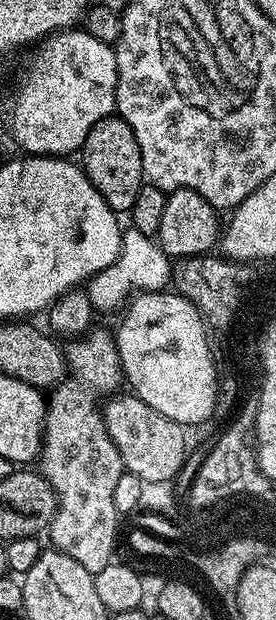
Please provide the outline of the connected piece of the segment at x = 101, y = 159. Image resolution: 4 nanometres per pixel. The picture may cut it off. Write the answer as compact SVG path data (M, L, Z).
M118 115L102 118L90 130L82 149L82 167L88 173L90 182L102 194L102 198L112 211L117 214L131 213L134 198L138 194L140 185L145 183L142 154L138 150L138 138L134 138L134 130L126 126L126 122Z

